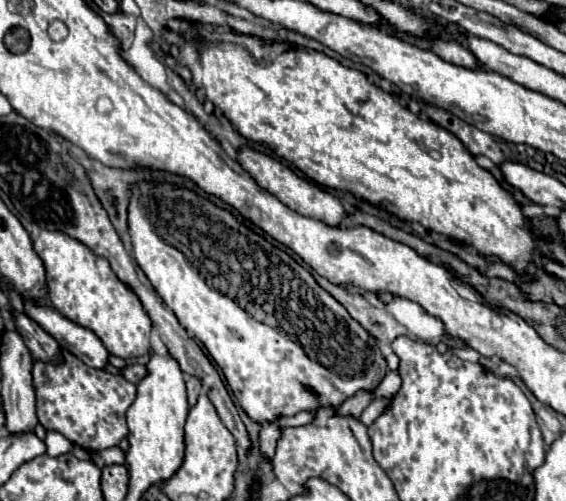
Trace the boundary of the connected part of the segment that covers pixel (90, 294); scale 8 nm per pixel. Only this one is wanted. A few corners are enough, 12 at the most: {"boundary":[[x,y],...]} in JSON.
{"boundary":[[61,231],[33,249],[47,297],[115,357],[151,351],[149,315],[103,257]]}

